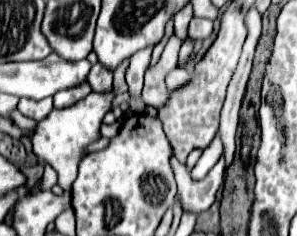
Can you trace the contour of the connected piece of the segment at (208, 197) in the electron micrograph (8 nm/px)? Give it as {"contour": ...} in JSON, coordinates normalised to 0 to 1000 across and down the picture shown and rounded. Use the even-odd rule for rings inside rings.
{"contour":[[[582,657],[576,699],[586,725],[593,775],[599,775],[599,818],[593,843],[613,877],[620,903],[680,903],[707,886],[721,860],[727,809],[747,784],[747,725],[754,725],[754,674],[741,674],[721,716],[673,767],[653,767],[633,733],[633,712],[609,695]]]}

